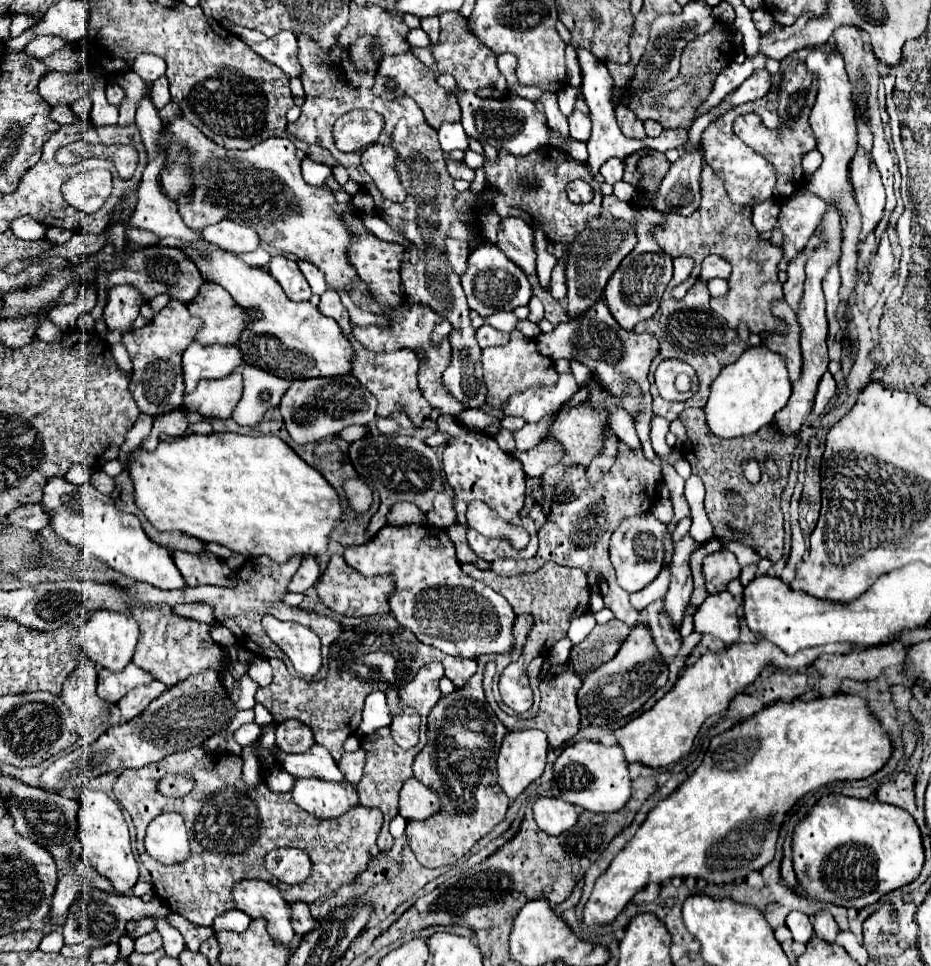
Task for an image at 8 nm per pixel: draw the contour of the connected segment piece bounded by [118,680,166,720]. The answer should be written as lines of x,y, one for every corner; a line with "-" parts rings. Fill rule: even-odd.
154,680
154,684
146,684
142,688
134,688
134,692
128,692
120,702
120,710
122,710
122,718
130,720
134,716
138,716
156,696
160,696
166,690
166,684
162,684
160,680

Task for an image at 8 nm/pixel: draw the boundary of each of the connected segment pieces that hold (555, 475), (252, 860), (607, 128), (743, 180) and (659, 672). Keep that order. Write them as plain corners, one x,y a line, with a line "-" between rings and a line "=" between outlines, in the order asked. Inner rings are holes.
592,384
590,390
588,390
588,386
584,386
584,388
580,388
580,390
568,400
568,404
564,404
564,406
560,408
560,412
558,412
558,416
556,416
556,422
552,424
552,428
550,428
550,432
548,432
548,438
562,442
562,444
564,444
564,450
566,450
566,456
562,458
562,462
560,462
558,466
554,466
554,468
550,468
550,470
544,472
542,478
546,480
546,484
556,484
556,482
560,482
564,470
566,470
568,466
576,464
576,462
588,466
590,460
602,450
604,430
608,428
608,410
606,410
606,406
604,406
604,402
602,402
604,396
606,396
606,394
600,390
598,384
=
200,746
164,760
150,764
138,770
124,770
116,784
114,796
128,810
136,826
138,852
152,874
154,892
168,904
172,912
178,912
186,920
212,926
212,920
226,910
234,908
232,888
236,882
246,878
262,878
268,874
264,868
264,856
282,846
292,846
308,852
312,862
312,872
302,884
282,884
280,890
286,902
314,902
324,898
326,892
336,892
340,884
352,882
368,864
368,860
378,854
376,838
382,828
382,812
378,808
352,808
340,818
318,820
308,816
292,802
290,792
278,794
272,792
264,780
256,788
248,788
242,780
242,758
236,762
230,752
224,754
206,754
-
174,770
184,770
192,774
196,784
190,794
182,798
166,798
158,794
158,780
-
162,812
178,812
184,816
190,832
190,856
184,864
162,866
148,856
144,848
144,836
150,820
=
582,48
578,50
578,60
580,60
580,66
582,66
582,94
584,94
584,100
590,102
590,118
592,118
592,136
587,142
589,155
587,165
592,174
598,174
604,160
608,160
612,156
618,156
618,158
624,160
632,152
644,148
644,142
634,142
634,140
626,138
616,124
614,104
612,104
614,82
612,82
612,76
608,74
608,70
606,70
606,64
598,62
598,58
594,54
590,54
588,50
582,50
=
768,92
764,98
760,100
754,100
754,102
746,102
746,104
740,104
736,106
734,110
726,112
724,116
720,116
716,122
712,122
704,134
702,134
702,146
704,146
704,158
706,158
706,164
718,172
718,176
724,180
724,188
726,188
726,194
730,196
730,200
734,204
740,204
740,206
756,206
768,198
772,198
774,194
774,184
776,184
776,170
774,166
764,160
760,154
752,152
746,144
742,144
742,140
734,134
732,130
732,122
736,116
740,114
748,114
748,112
756,112
762,116
762,121
769,128
778,128
780,126
780,116
776,112
778,108
778,94
776,92
=
638,622
632,630
630,630
630,636
626,642
622,642
622,648
618,650
618,654
602,664
602,668
596,668
594,672
588,672
586,678
582,680
582,688
578,690
578,710
582,714
582,724
584,720
588,724
608,724
608,722
618,722
626,716
630,716
632,712
636,712
658,688
662,688
666,682
668,682
668,668
664,668
664,660
662,656
658,656
658,650
654,648
654,640
650,636
650,630
646,628
644,622

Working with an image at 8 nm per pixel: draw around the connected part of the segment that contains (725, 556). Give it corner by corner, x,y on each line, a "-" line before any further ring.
718,550
702,562
702,574
706,580
708,594
718,594
726,590
728,582
740,576
740,566
736,556
730,550

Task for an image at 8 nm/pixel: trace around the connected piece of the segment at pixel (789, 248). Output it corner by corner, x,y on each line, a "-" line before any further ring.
798,190
782,202
778,228
782,228
784,258
791,260
804,250
808,236
818,228
818,220
826,212
826,202
808,190

